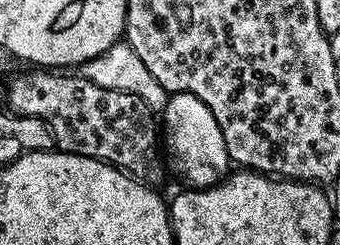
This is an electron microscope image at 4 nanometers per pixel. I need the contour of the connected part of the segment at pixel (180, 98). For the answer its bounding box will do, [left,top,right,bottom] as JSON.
[163,93,231,189]

